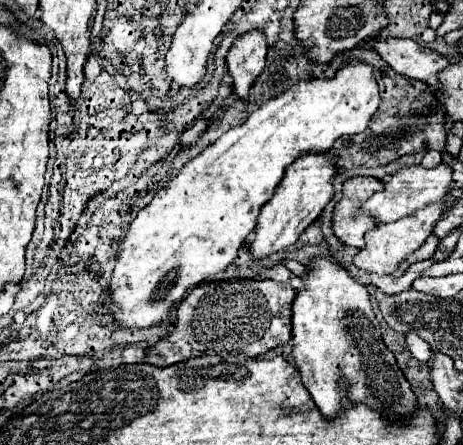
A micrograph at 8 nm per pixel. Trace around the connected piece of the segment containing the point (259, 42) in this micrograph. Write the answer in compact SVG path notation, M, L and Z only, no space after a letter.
M252 30L238 36L228 50L226 64L234 78L234 90L240 98L248 94L254 84L254 78L262 72L266 64L268 44L262 30Z

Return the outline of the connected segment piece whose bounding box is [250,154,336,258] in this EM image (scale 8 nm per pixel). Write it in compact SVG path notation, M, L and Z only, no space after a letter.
M302 154L298 162L286 168L282 182L274 196L262 206L258 216L258 226L254 232L254 240L250 244L250 252L254 258L266 258L278 250L294 246L298 236L322 214L326 204L334 196L334 180L336 160L328 154Z

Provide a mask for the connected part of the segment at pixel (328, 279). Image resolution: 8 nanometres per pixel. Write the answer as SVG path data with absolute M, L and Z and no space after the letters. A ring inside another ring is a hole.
M314 256L306 266L310 272L302 274L304 288L300 288L292 302L292 356L296 360L296 368L302 376L302 382L316 406L326 418L334 418L338 414L338 406L344 394L350 396L352 402L366 402L370 408L380 412L386 418L406 418L418 408L416 396L410 390L408 380L402 376L402 370L396 364L394 354L386 348L380 336L380 324L370 304L370 292L364 284L352 278L338 262L332 262L324 256Z

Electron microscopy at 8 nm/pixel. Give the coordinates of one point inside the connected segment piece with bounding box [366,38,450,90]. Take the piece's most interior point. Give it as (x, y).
(410, 59)

